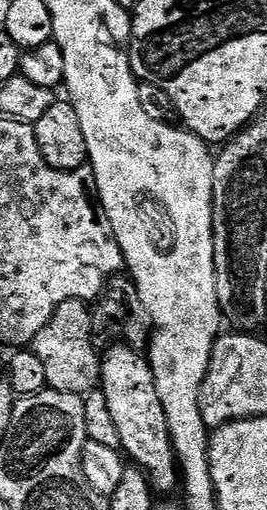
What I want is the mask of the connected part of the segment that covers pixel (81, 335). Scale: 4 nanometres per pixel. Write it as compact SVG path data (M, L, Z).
M88 301L61 302L53 318L49 318L45 330L37 334L33 351L37 358L41 358L50 391L83 396L100 387L101 352L95 346L95 337L91 335L91 308Z

